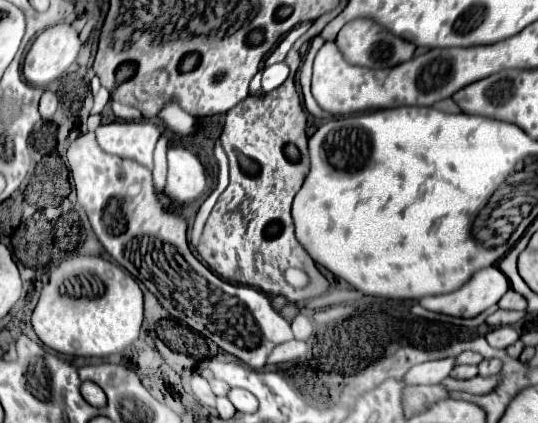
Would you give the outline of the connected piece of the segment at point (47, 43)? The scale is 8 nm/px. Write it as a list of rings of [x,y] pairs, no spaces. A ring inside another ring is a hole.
[[[71,24],[51,26],[35,38],[27,52],[23,76],[31,86],[45,88],[65,74],[65,70],[75,62],[79,50],[81,40]]]

